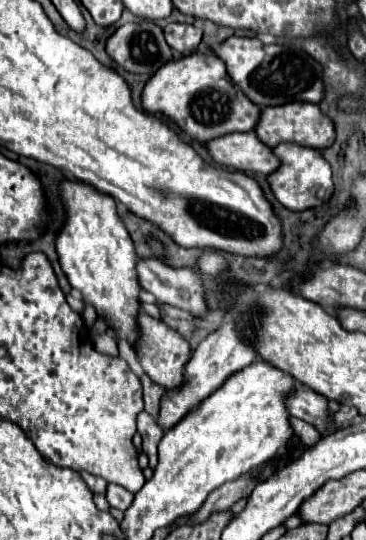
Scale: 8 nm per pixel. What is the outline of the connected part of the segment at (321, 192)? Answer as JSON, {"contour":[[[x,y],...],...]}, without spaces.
{"contour":[[[280,143],[274,153],[280,157],[282,165],[270,173],[268,183],[276,195],[276,199],[292,209],[292,211],[304,211],[310,207],[318,207],[332,195],[332,173],[328,161],[322,157],[322,151],[294,145],[294,143]]]}

